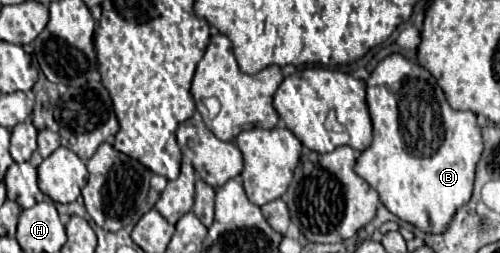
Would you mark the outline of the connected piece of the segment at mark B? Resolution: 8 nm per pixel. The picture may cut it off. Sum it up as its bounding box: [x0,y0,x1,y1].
[354,54,482,232]

